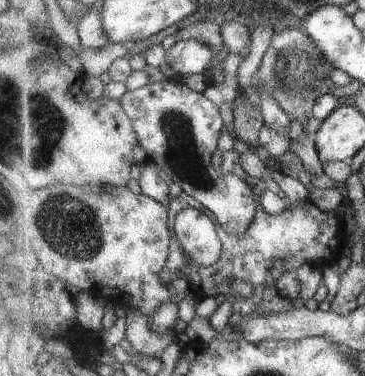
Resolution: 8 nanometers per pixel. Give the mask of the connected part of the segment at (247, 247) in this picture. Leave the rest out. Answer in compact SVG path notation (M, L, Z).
M236 162L235 172L251 186L257 196L265 190L275 193L284 203L281 213L269 214L264 212L264 205L258 202L257 217L255 218L250 233L244 238L224 238L221 260L214 266L200 267L190 263L176 242L172 242L170 248L170 264L165 264L166 271L162 271L161 279L164 283L173 283L177 278L189 278L191 286L196 294L204 288L202 297L231 296L230 281L238 277L255 286L255 294L251 299L234 302L230 321L227 324L229 335L237 335L238 325L246 317L258 318L273 312L285 313L294 309L292 300L274 294L274 283L289 270L296 270L304 264L320 266L322 269L334 265L343 256L343 248L346 246L346 230L341 222L338 210L325 211L307 198L307 203L296 207L288 204L288 198L280 190L280 185L273 181L258 180L246 174L240 162Z

